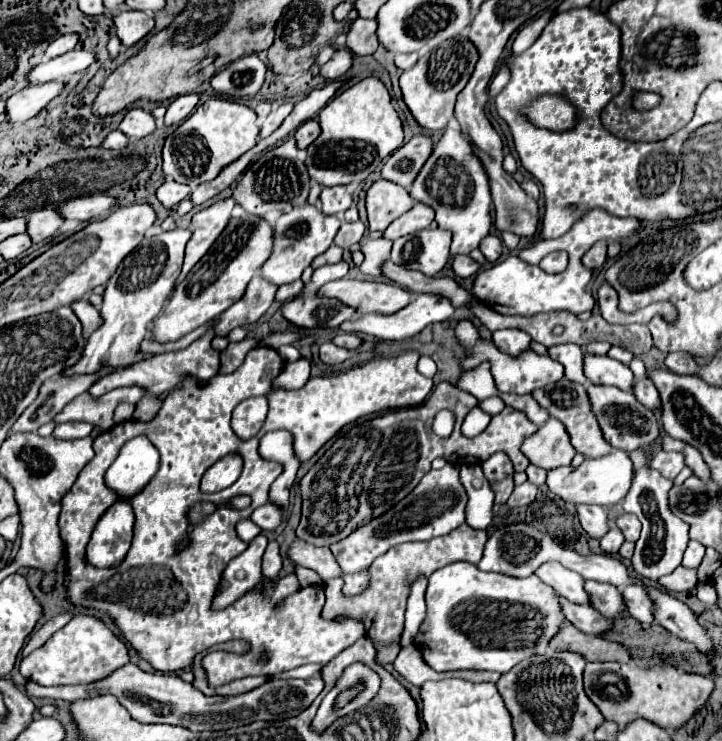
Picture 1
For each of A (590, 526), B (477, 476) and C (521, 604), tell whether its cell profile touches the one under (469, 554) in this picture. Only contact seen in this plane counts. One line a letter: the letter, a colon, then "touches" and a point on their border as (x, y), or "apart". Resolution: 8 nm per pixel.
A: apart
B: touches (475, 528)
C: touches (453, 562)

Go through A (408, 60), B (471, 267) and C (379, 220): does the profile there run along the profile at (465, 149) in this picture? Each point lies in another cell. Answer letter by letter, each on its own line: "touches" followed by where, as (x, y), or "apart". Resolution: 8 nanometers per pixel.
A: apart
B: touches (459, 253)
C: touches (412, 196)

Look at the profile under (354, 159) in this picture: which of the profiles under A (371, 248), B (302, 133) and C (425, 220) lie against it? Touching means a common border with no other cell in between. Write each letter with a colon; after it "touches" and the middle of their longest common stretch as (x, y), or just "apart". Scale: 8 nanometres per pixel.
A: apart
B: touches (317, 136)
C: apart

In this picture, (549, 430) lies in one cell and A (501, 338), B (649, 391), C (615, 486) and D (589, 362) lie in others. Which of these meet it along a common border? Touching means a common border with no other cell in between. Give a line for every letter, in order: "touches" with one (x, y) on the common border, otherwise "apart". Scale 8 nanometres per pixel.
A: apart
B: apart
C: touches (558, 467)
D: apart

